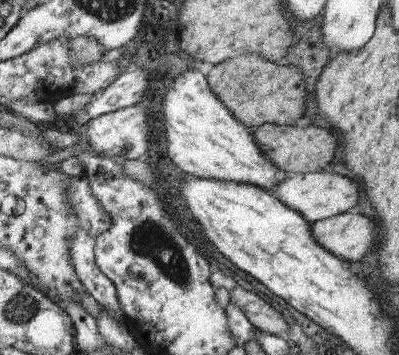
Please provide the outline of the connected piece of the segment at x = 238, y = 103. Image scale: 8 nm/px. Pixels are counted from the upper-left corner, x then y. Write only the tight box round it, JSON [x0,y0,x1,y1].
[207,54,306,130]

